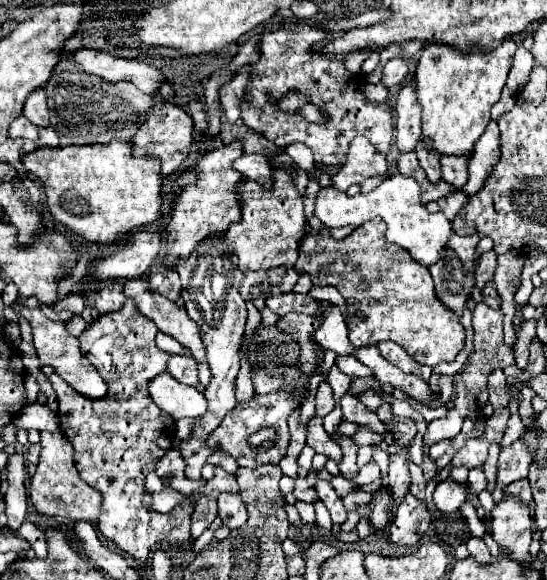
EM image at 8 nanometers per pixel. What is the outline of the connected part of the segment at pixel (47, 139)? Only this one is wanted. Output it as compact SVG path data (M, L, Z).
M52 127L40 129L40 137L36 141L36 147L56 147L58 145L58 135L54 133Z

